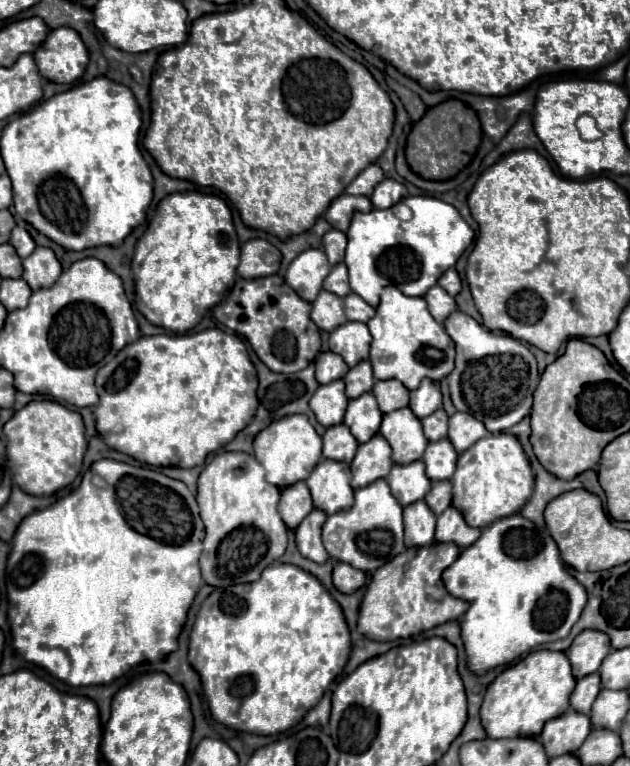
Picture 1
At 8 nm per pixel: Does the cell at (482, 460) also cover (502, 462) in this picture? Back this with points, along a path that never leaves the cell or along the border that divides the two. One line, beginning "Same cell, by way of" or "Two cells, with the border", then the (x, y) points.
Same cell, by way of (491, 467)

